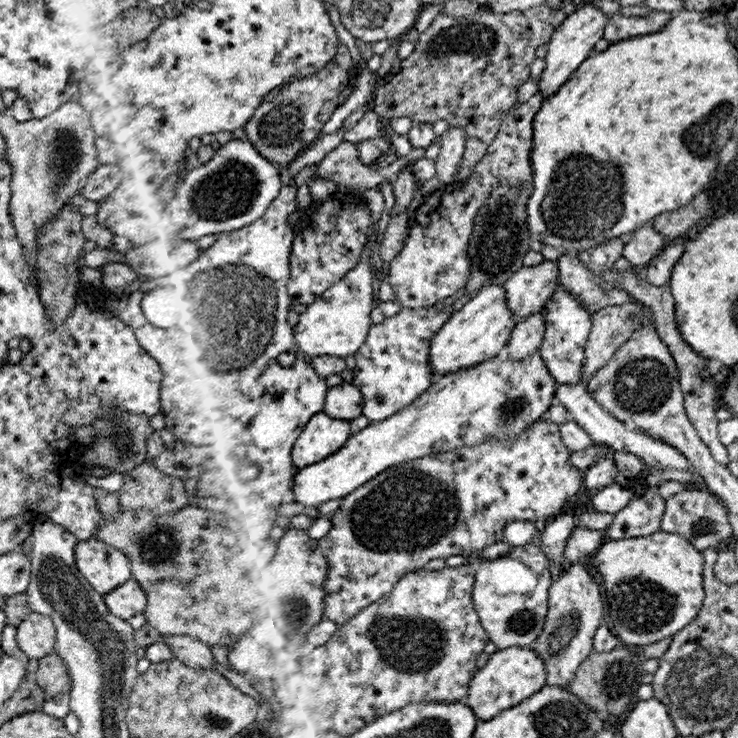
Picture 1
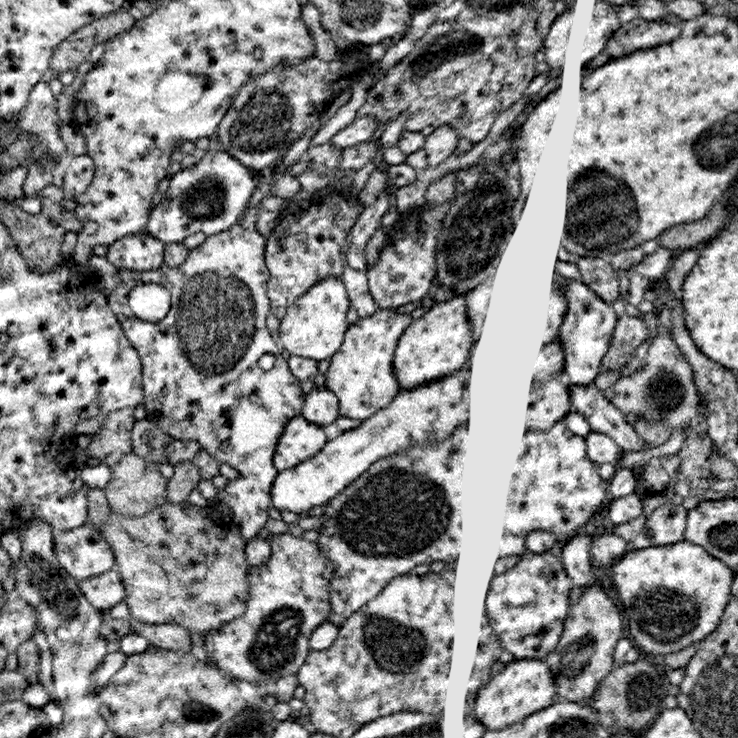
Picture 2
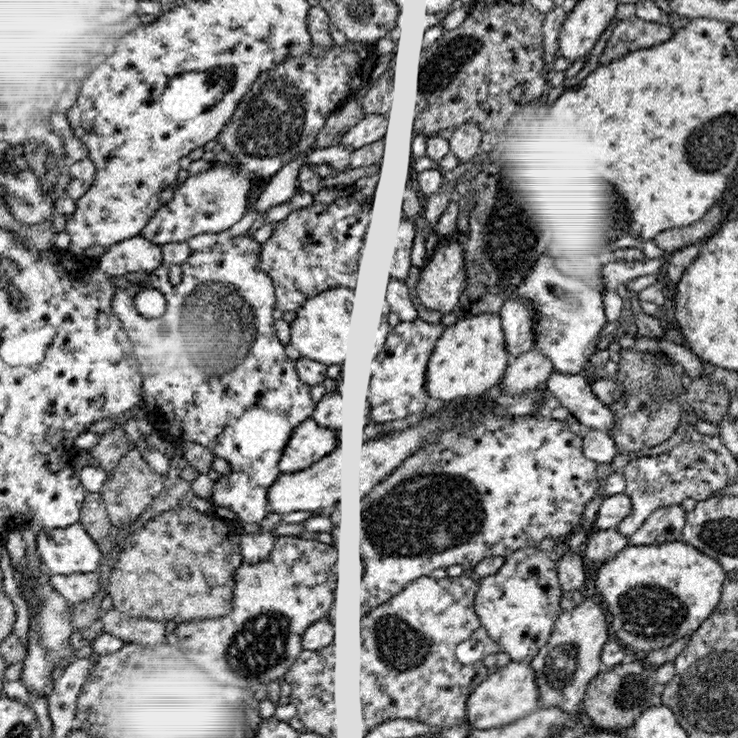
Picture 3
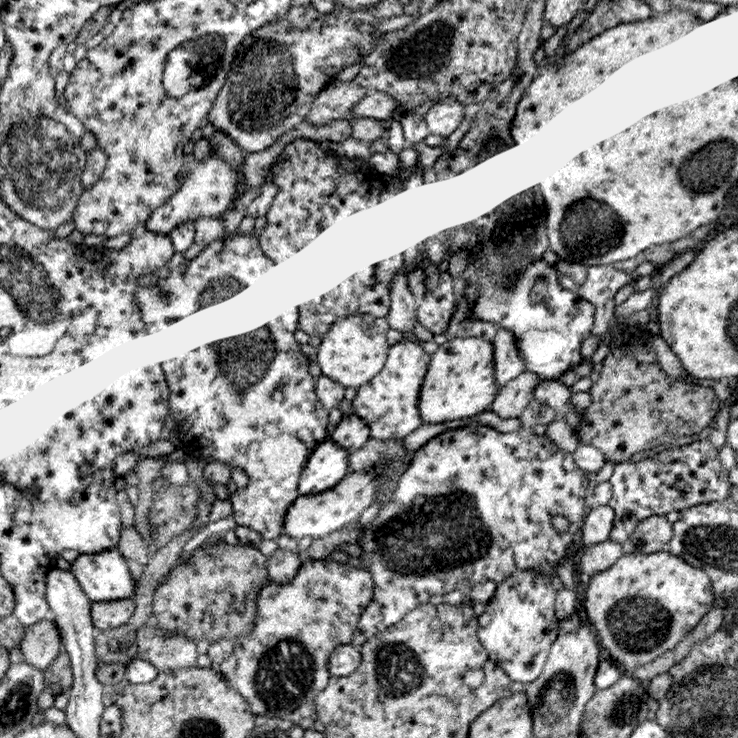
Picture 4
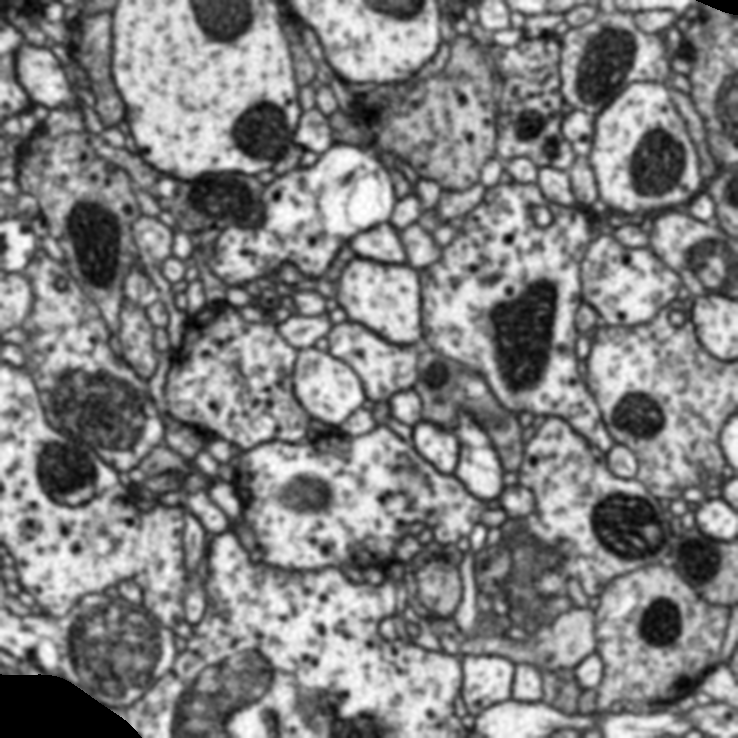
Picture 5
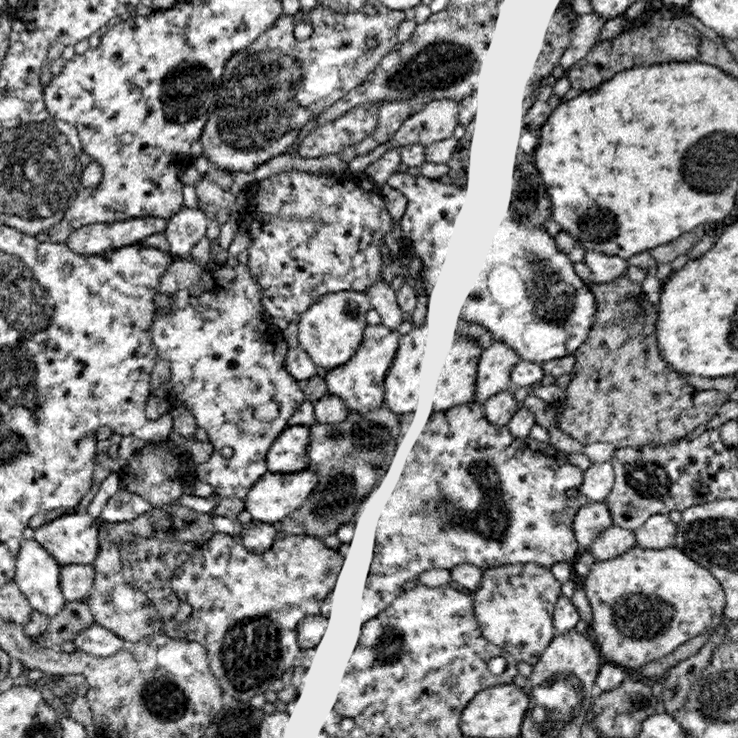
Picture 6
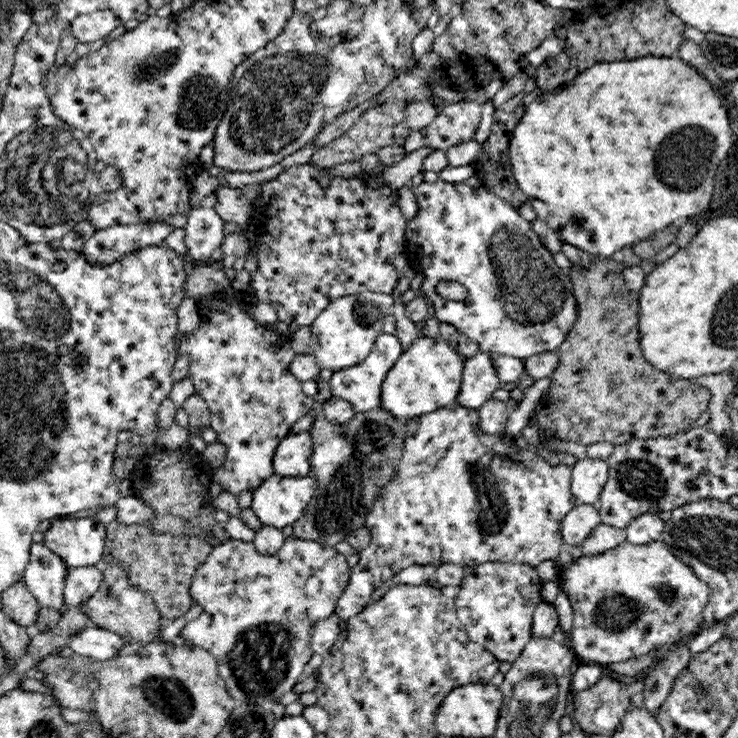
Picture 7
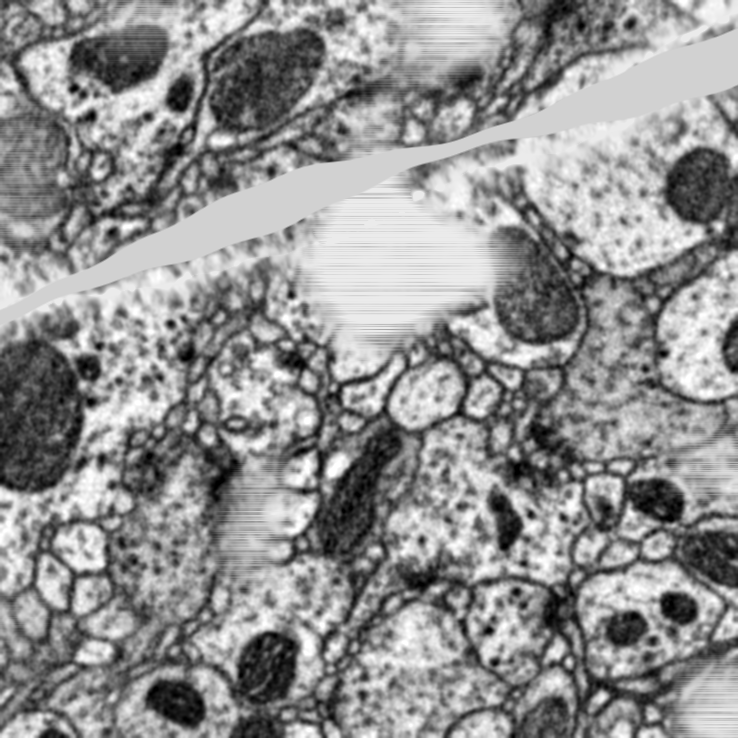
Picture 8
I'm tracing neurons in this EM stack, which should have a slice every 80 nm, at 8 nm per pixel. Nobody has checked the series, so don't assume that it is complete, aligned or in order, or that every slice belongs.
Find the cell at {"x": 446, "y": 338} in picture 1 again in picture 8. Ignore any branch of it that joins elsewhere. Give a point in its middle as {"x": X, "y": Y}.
{"x": 425, "y": 395}

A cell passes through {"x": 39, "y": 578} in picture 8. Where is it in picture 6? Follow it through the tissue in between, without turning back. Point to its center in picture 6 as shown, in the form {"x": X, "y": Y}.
{"x": 38, "y": 575}

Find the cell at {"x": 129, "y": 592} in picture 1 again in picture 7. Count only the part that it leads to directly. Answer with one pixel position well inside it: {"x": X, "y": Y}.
{"x": 80, "y": 584}

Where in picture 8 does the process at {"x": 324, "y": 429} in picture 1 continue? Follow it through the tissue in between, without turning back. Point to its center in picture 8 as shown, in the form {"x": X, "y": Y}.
{"x": 302, "y": 472}

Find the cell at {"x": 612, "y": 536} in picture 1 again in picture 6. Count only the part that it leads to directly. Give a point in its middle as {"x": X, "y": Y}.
{"x": 660, "y": 532}

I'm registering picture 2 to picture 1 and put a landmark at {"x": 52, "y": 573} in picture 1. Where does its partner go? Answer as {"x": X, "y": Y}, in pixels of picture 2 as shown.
{"x": 34, "y": 565}

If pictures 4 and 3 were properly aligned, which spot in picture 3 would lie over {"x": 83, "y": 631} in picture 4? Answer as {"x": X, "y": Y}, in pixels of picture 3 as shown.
{"x": 38, "y": 602}

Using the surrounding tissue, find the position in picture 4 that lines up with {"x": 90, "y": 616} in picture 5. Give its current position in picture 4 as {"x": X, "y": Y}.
{"x": 63, "y": 129}

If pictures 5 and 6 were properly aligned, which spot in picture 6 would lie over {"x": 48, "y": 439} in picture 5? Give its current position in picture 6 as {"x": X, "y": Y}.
{"x": 220, "y": 64}

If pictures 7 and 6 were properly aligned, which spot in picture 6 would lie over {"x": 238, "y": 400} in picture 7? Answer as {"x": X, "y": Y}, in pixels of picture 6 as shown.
{"x": 225, "y": 396}

